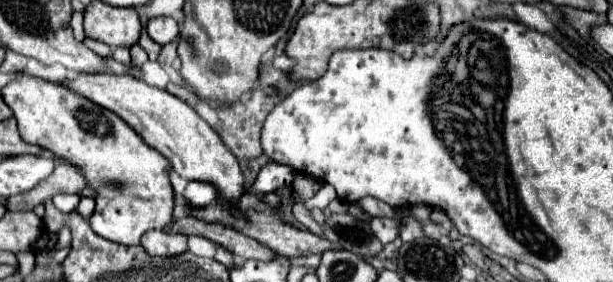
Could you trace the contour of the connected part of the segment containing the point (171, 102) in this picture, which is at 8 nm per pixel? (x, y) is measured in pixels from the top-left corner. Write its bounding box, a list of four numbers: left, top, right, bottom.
[62,73,244,219]

